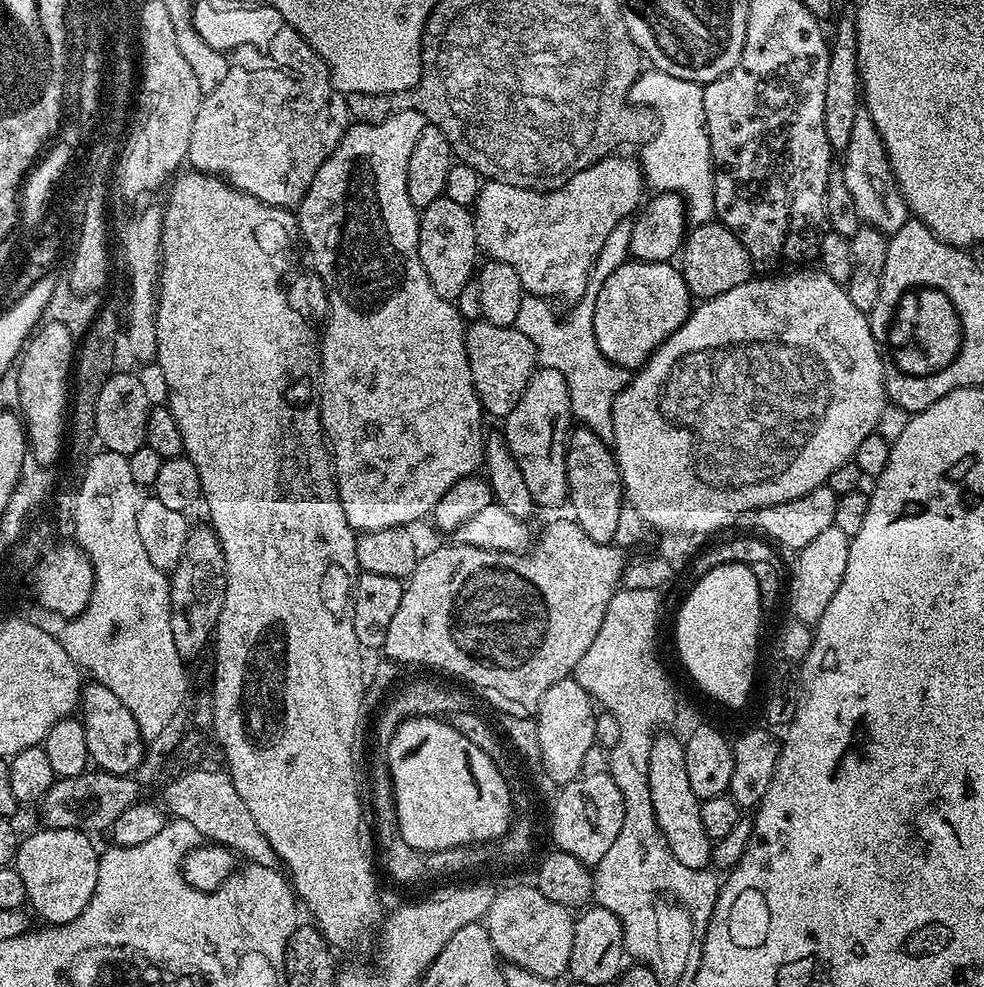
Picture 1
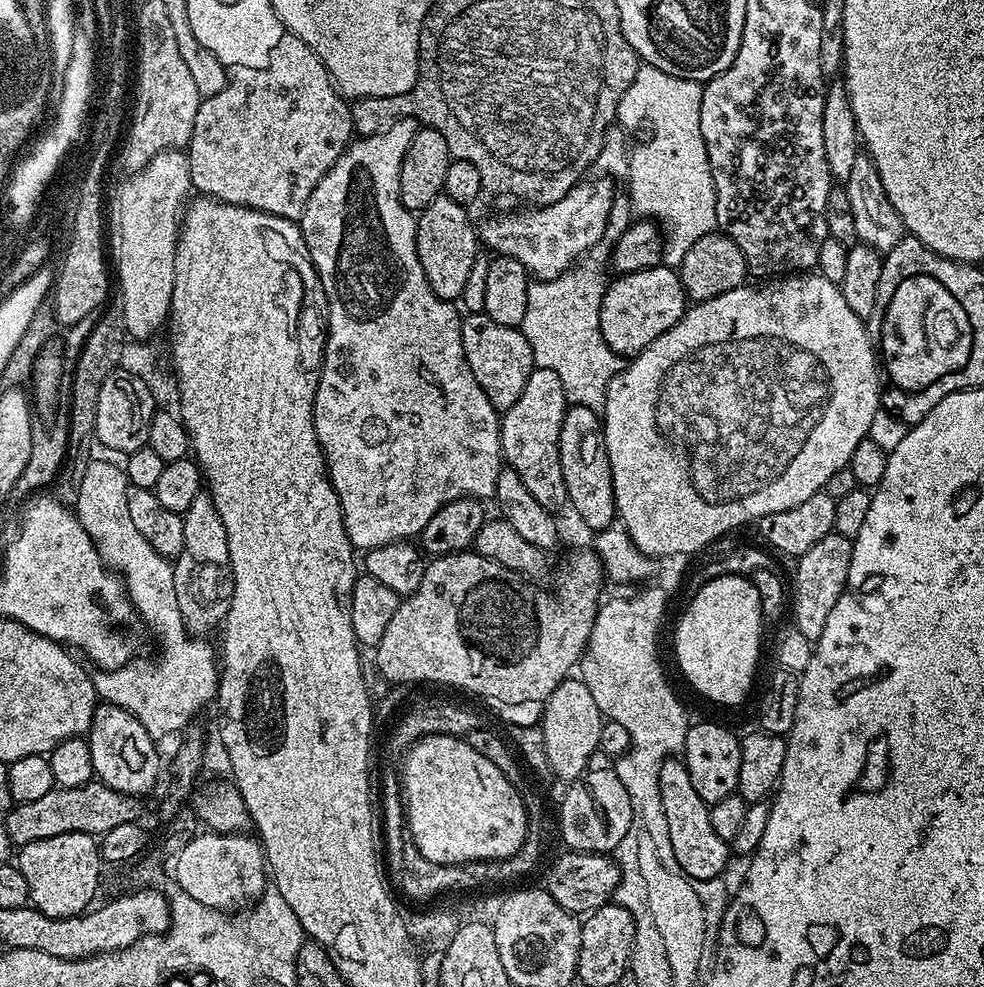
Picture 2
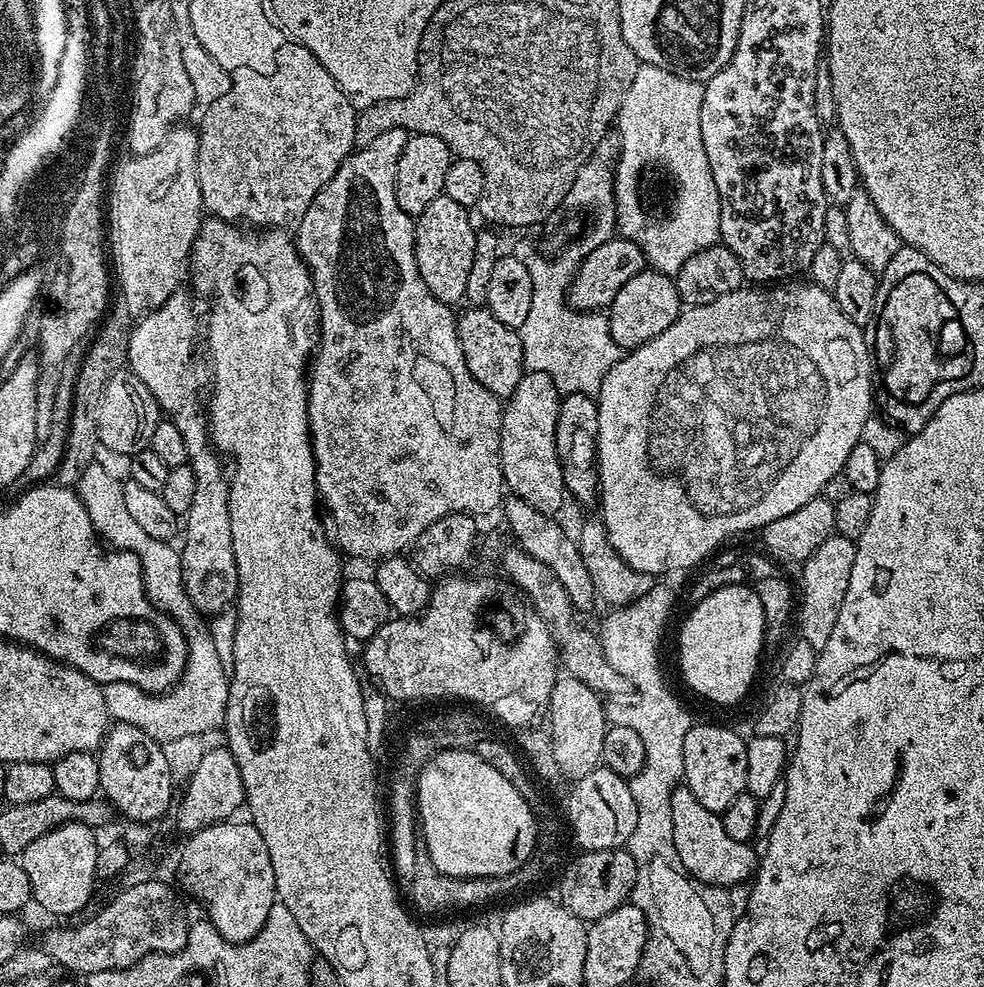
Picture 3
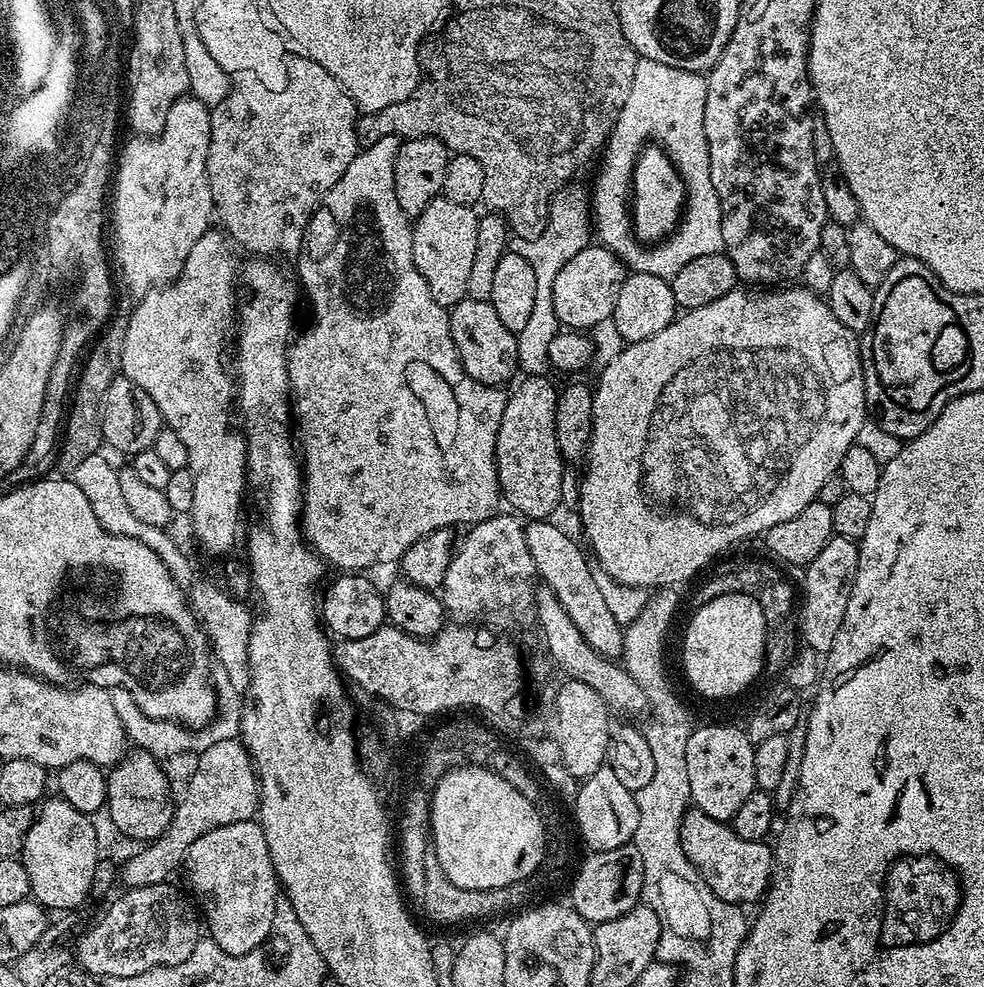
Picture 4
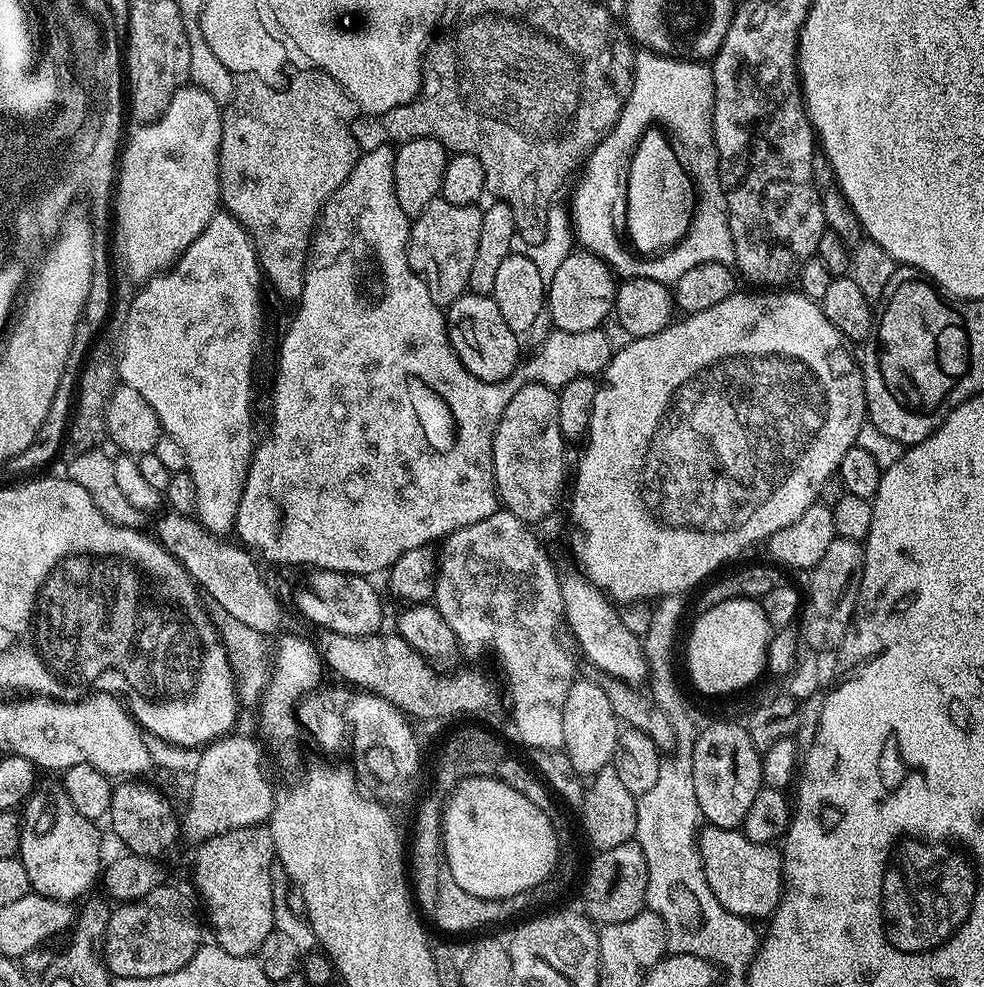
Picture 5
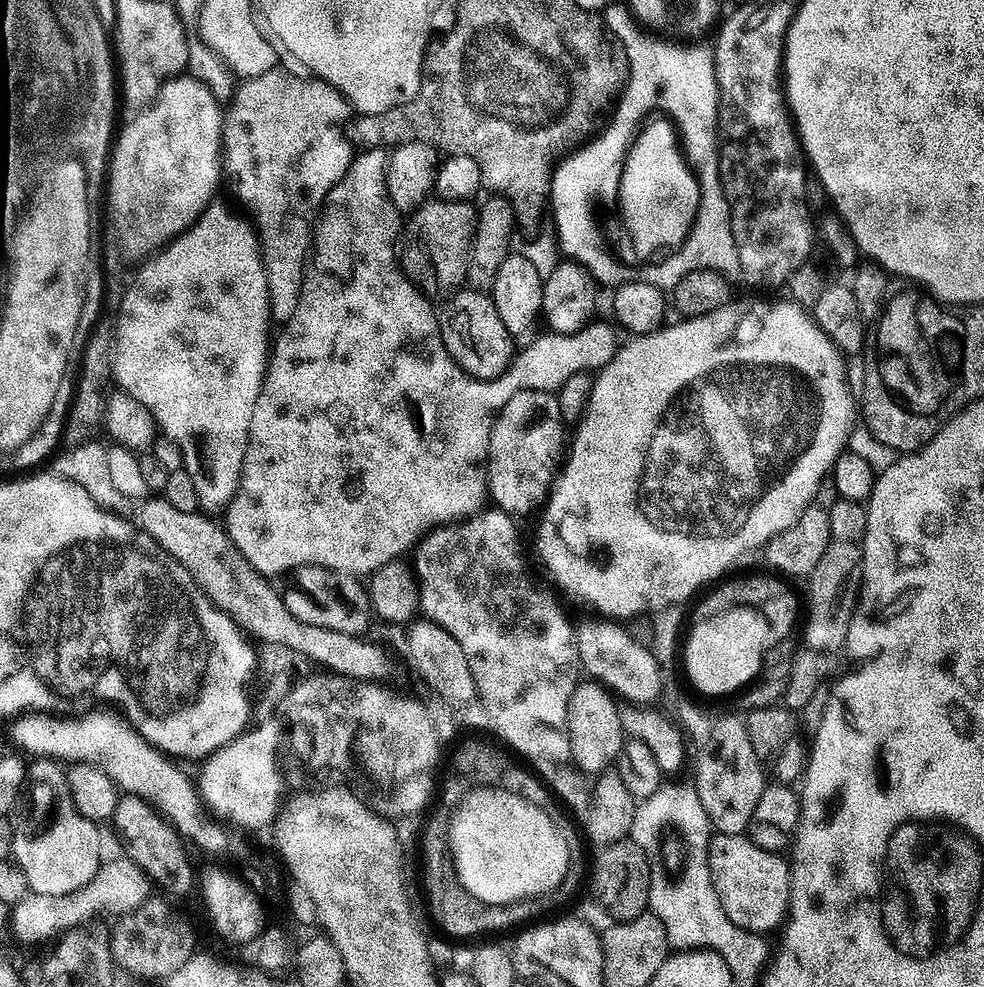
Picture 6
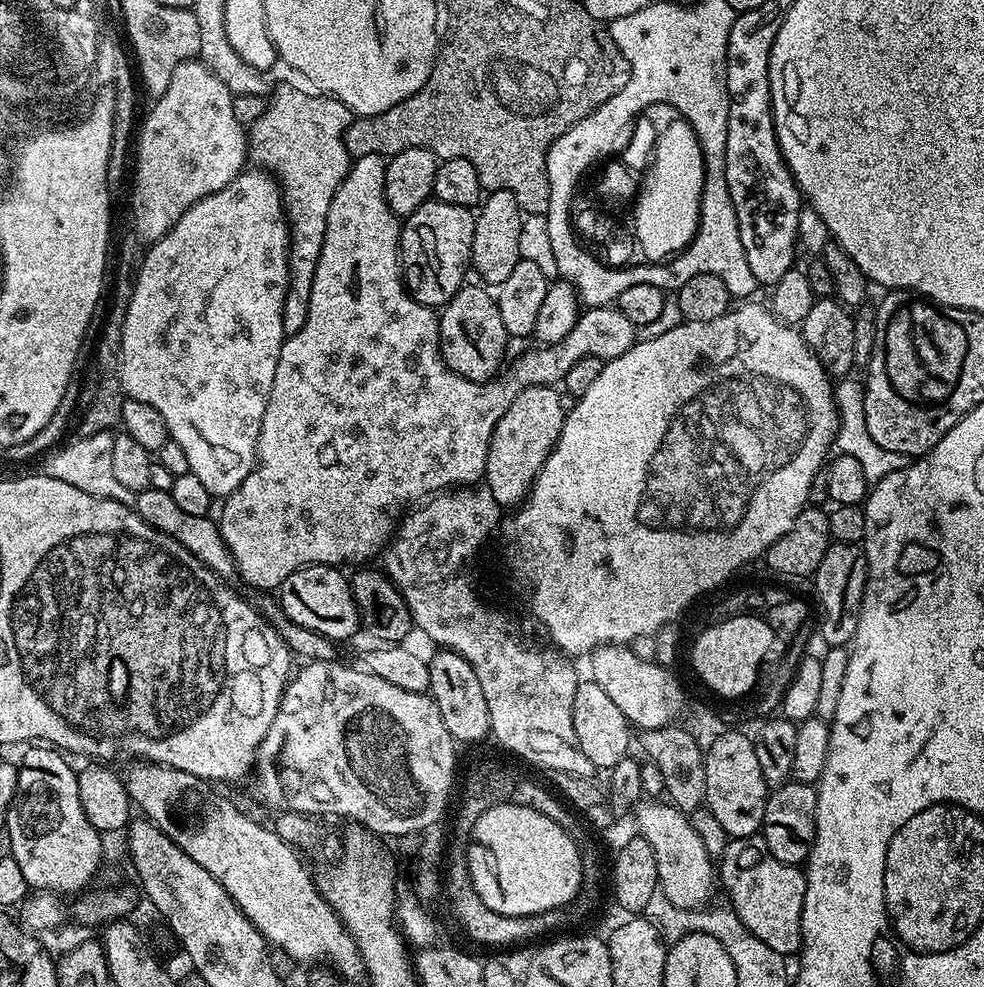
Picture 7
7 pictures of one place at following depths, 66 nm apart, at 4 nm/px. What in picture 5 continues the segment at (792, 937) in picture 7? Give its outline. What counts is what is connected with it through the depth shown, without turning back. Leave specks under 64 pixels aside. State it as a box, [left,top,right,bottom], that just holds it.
[698,826,784,918]

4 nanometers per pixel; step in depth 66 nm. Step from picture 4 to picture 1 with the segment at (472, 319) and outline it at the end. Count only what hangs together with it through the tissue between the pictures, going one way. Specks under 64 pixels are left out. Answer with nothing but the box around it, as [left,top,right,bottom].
[464,318,538,417]

